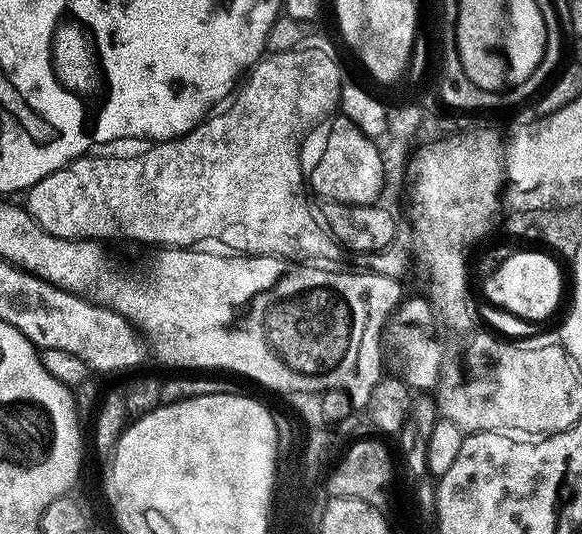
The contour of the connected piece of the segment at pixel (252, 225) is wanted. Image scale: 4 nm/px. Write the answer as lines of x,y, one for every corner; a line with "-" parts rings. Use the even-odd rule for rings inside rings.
302,44
289,50
276,50
259,59
248,75
247,86
234,95
235,103
228,110
220,109
203,119
189,133
181,138
170,138
167,142
156,142
148,145
148,150
135,154
132,158
91,158
84,156
62,166
60,170
53,171
49,176
37,180
30,190
26,191
25,208
31,213
32,218
42,230
58,238
82,238
84,240
108,240
115,238
122,240
126,234
139,238
163,238
175,248
200,250
206,252
213,248
225,248
228,254
256,254
257,256
273,256
294,260
300,264
335,264
341,255
341,247
335,237
327,231
320,215
311,207
307,199
308,187
305,185
305,166
299,159
299,145
303,137
314,128
318,122
326,123
339,110
339,97
343,91
345,75
339,58
327,46
311,46

